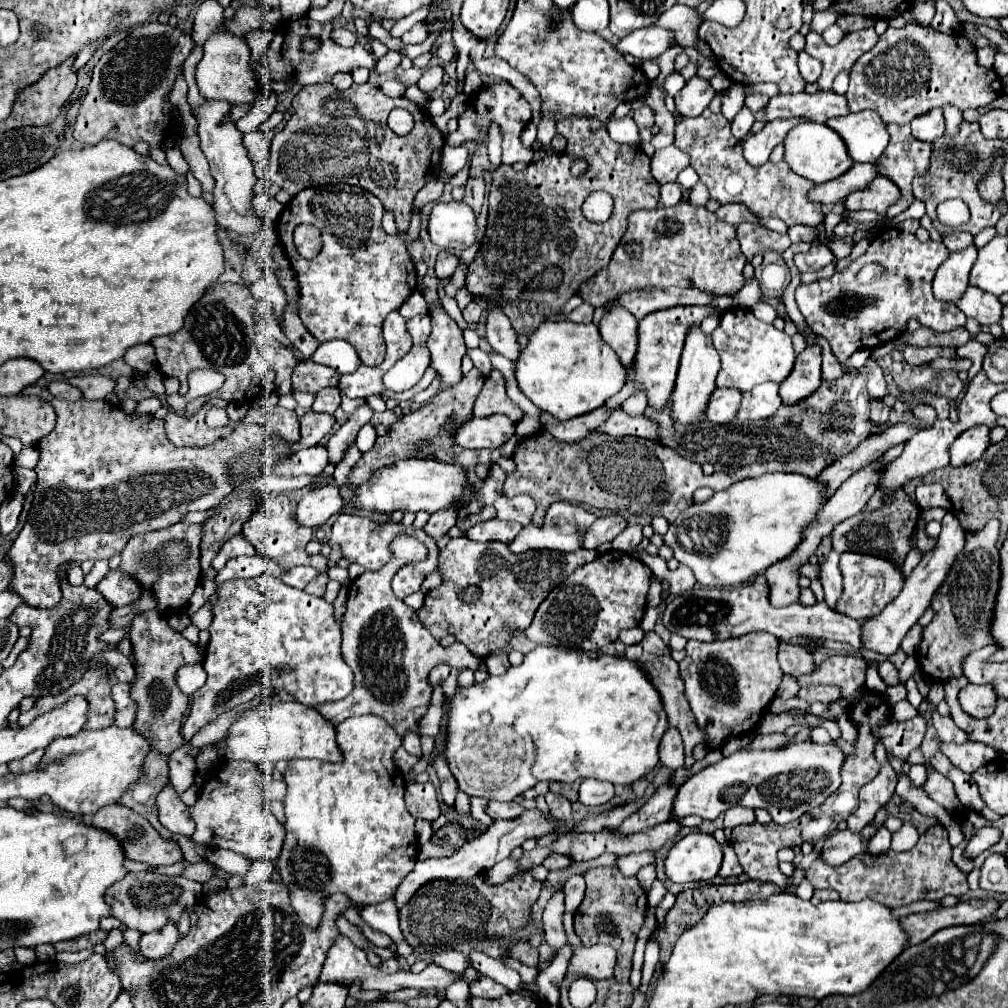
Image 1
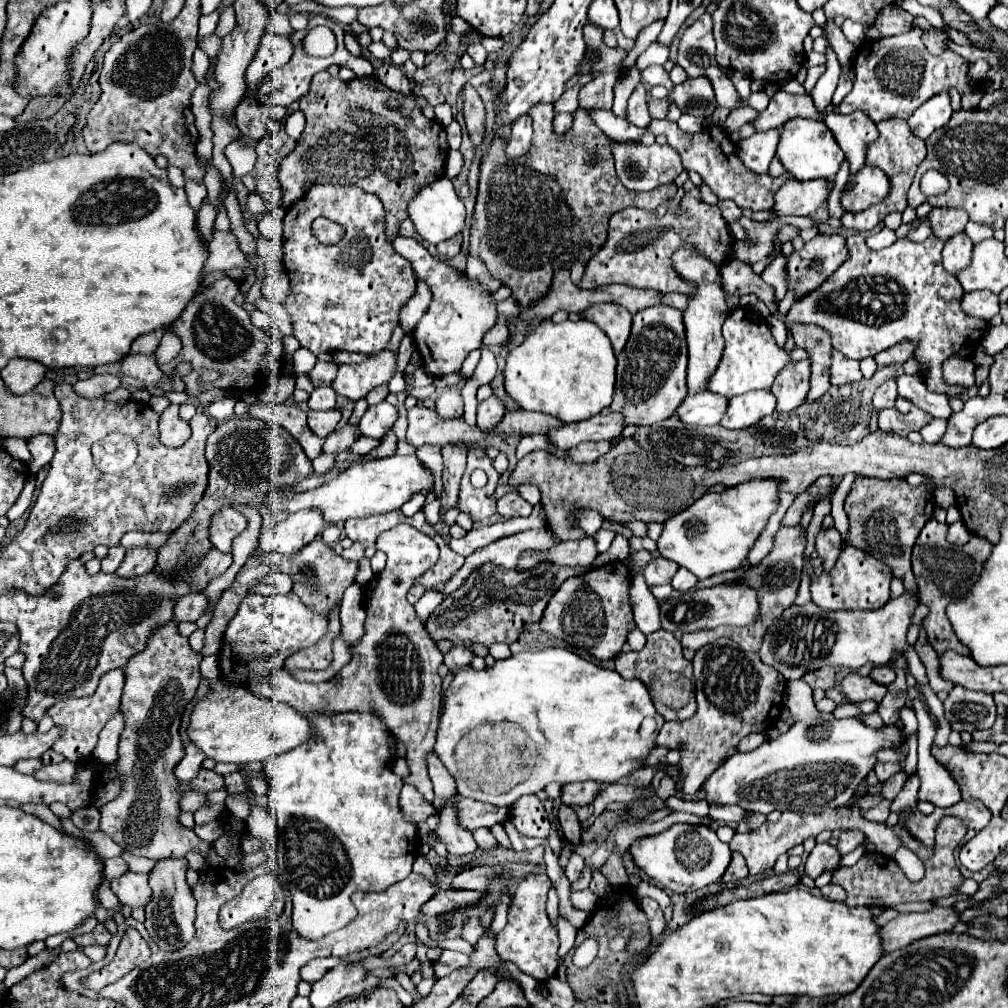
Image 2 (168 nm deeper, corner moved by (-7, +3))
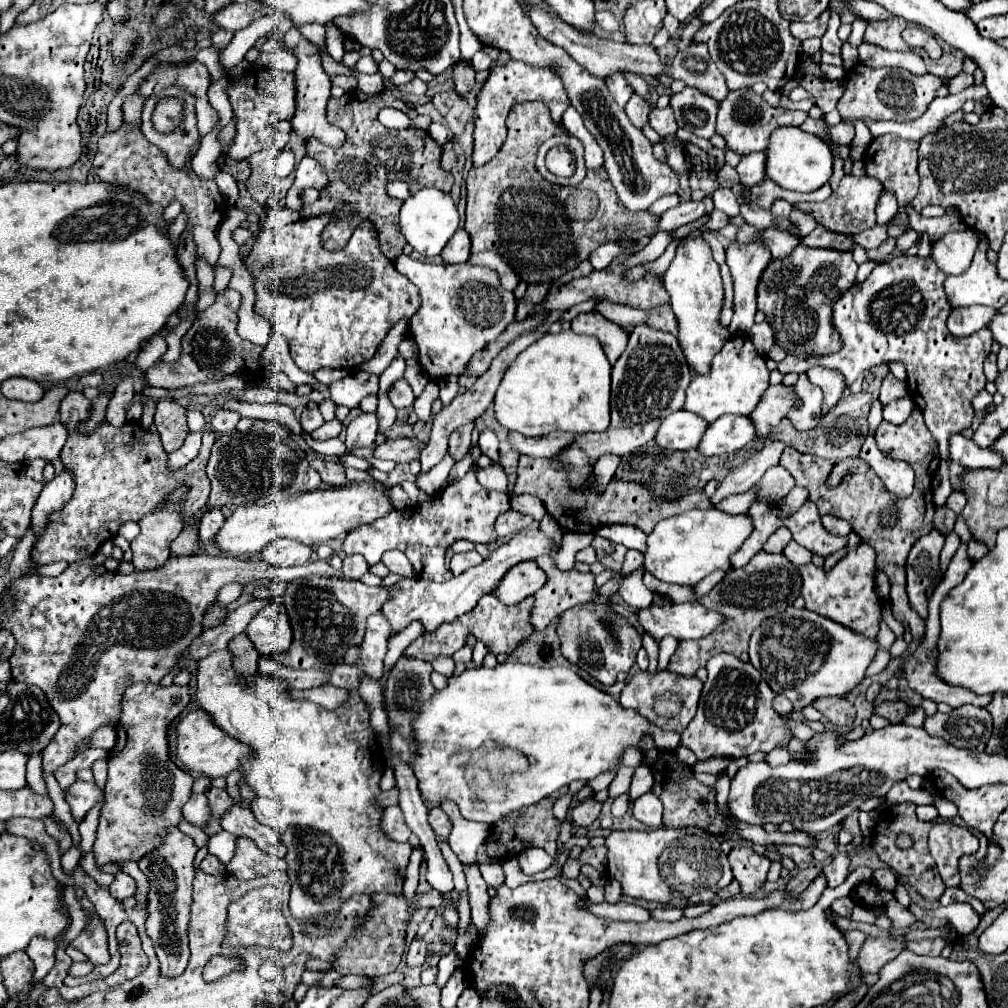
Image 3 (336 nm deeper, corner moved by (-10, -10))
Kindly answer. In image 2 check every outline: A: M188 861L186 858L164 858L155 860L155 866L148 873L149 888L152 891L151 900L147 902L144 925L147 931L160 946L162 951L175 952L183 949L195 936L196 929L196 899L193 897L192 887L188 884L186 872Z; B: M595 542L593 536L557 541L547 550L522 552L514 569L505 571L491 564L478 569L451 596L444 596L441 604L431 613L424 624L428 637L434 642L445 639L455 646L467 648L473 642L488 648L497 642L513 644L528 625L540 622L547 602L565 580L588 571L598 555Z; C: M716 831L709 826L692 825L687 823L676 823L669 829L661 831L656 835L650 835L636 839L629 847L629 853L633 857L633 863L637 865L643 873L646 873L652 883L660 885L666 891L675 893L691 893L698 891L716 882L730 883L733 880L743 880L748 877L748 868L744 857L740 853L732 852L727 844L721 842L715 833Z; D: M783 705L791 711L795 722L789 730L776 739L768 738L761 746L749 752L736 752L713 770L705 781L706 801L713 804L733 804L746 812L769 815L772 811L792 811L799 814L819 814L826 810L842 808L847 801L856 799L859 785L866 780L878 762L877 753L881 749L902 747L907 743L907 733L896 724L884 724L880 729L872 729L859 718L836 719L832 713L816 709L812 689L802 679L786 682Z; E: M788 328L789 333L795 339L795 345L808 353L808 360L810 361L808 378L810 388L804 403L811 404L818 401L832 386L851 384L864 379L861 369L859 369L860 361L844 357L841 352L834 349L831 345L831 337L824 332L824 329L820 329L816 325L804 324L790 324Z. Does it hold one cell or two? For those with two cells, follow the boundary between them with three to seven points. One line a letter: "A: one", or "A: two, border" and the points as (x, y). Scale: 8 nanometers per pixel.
A: one
B: two, border (587, 568), (580, 565), (539, 563), (525, 571), (514, 569)
C: two, border (732, 852), (730, 861), (719, 879), (720, 881)
D: one
E: two, border (833, 348), (829, 354), (829, 382), (832, 385)

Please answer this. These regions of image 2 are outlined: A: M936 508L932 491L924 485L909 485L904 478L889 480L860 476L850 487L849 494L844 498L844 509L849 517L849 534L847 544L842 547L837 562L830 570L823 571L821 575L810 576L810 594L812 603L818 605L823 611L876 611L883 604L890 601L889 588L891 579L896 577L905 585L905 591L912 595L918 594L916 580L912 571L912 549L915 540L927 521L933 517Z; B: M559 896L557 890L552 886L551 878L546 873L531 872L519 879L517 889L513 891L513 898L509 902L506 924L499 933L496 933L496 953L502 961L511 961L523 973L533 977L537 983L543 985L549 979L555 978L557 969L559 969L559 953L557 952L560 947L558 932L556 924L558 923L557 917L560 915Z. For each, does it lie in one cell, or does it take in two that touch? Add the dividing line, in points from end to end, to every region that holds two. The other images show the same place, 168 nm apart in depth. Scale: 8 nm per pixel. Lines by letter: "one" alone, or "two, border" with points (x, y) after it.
A: two, border (847, 544), (853, 544), (878, 558), (890, 570), (893, 576)
B: two, border (551, 885), (547, 892), (547, 900), (544, 907), (549, 920), (555, 927)

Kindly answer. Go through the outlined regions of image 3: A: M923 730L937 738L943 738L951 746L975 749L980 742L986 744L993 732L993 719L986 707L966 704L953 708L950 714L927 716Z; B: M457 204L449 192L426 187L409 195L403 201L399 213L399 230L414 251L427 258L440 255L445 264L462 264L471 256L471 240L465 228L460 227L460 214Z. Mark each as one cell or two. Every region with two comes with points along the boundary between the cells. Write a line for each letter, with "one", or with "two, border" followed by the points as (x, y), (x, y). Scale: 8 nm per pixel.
A: one
B: two, border (459, 226), (445, 243), (440, 254)

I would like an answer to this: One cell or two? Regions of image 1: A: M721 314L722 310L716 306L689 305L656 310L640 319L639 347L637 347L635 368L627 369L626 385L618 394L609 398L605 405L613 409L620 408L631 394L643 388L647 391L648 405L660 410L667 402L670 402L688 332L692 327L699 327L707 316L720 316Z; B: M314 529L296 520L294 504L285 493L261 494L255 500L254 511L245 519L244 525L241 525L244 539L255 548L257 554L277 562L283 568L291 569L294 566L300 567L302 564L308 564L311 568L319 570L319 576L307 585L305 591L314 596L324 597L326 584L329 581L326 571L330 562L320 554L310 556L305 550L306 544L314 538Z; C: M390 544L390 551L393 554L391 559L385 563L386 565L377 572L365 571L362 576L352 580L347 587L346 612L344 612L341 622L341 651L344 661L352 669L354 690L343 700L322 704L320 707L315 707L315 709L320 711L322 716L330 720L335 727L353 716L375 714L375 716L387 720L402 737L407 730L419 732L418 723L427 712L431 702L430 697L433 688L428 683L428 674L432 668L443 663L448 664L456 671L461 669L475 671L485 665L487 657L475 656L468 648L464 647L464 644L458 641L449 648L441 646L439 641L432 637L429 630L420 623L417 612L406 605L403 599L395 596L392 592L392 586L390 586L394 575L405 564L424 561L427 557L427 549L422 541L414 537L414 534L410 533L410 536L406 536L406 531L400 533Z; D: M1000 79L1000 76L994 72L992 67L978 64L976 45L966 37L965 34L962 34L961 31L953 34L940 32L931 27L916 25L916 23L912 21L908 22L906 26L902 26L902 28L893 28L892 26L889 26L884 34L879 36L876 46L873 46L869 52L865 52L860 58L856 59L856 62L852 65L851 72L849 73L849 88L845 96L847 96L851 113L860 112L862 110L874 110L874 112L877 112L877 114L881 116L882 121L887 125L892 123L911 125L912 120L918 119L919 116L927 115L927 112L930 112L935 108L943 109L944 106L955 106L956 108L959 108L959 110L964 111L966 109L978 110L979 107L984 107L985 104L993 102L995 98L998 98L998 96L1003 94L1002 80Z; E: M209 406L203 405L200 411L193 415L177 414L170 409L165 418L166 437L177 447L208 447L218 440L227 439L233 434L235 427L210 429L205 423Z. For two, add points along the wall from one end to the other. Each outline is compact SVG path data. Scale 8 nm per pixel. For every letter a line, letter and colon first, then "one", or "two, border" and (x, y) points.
A: one
B: one
C: one
D: one
E: one

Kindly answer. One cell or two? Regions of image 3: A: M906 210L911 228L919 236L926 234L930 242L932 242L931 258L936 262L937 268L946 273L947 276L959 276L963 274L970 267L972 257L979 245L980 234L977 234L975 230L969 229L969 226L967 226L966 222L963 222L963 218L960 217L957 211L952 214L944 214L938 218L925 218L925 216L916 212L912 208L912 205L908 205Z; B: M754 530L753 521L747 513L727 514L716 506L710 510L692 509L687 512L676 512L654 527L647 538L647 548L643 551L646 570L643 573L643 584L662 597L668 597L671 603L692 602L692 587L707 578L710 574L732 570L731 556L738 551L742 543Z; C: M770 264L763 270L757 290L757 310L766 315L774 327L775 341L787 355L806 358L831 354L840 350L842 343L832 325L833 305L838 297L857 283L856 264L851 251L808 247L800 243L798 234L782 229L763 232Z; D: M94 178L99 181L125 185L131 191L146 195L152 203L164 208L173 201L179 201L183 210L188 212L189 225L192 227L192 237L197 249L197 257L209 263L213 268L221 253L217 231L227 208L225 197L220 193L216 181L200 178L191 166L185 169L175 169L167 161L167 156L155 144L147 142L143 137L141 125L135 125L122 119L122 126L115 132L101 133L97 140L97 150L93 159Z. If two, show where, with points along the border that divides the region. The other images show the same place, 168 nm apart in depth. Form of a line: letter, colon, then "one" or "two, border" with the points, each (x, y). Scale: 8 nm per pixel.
A: two, border (968, 229), (949, 231), (933, 245)
B: two, border (646, 571), (649, 571), (663, 581), (682, 583), (691, 587)
C: two, border (800, 243), (786, 257), (771, 259)
D: one

